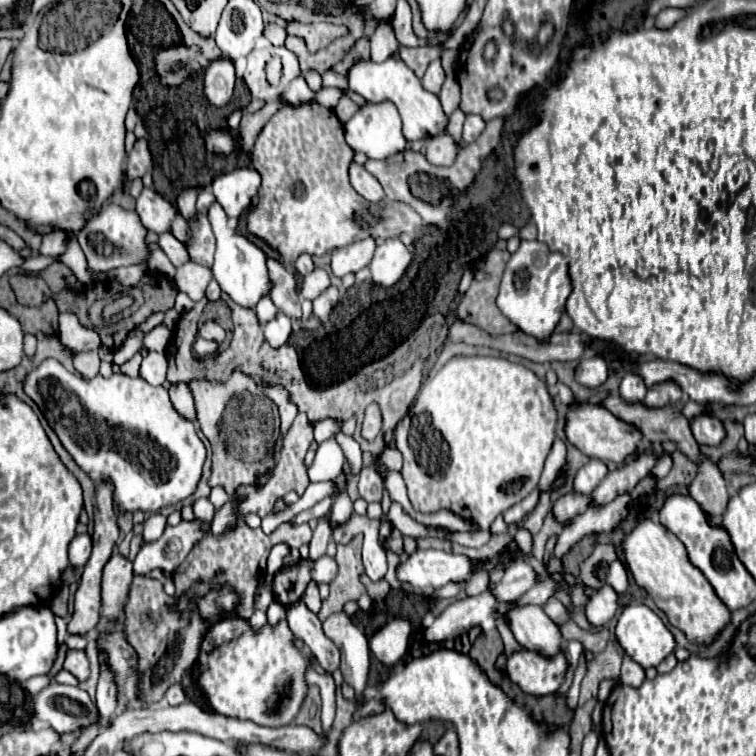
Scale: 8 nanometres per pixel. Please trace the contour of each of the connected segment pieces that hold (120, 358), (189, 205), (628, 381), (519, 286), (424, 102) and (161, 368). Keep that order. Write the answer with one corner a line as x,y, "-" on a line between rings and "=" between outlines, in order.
138,333
138,335
132,335
124,341
124,345
114,353
114,363
122,365
124,361
128,361
136,351
140,351
140,345
142,345
142,337
144,333
=
202,187
186,189
178,196
176,205
184,219
190,221
196,215
196,201
201,190
=
626,373
622,383
620,383
620,397
628,403
636,403
642,401
646,397
646,383
642,381
642,377
638,377
638,373
=
522,241
506,265
496,305
520,331
538,339
540,343
546,343
556,331
562,313
566,311
570,293
572,285
566,257
552,253
540,241
=
398,55
384,63
374,63
372,59
358,57
356,63
348,69
348,87
362,95
366,101
390,99
402,115
402,127
408,141
416,141
426,135
440,135
446,129
448,119
440,107
438,97
422,87
422,81
416,77
416,73
=
148,353
140,365
140,377
146,379
150,385
164,385
166,369
168,369
168,359
164,353

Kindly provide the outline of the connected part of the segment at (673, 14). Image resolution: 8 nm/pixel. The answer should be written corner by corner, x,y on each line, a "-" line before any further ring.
664,9
664,11
656,17
656,27
668,29
668,27
672,27
682,15
684,15
684,9

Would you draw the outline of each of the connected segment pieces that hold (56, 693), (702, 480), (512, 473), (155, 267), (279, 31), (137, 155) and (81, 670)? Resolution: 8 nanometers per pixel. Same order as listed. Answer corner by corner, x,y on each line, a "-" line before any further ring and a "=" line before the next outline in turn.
52,681
32,697
32,715
46,721
56,733
70,733
94,723
98,719
98,709
80,687
=
700,461
700,471
690,483
688,491
702,505
702,509
712,515
712,523
718,523
730,501
728,487
720,469
714,463
=
452,357
422,385
410,413
398,423
394,439
404,457
402,477
412,507
420,513
448,509
482,529
536,489
556,437
556,407
544,381
502,357
=
152,251
148,265
150,265
150,271
158,271
158,273
162,273
162,275
166,275
166,277
174,277
174,273
176,273
174,265
172,265
170,259
164,255
164,251
=
268,23
268,25
266,25
266,29
264,29
264,37
266,37
272,45
280,47
280,45
284,45
286,29
284,29
284,27
280,27
280,25
276,25
276,23
=
140,139
140,141
136,141
134,149
128,153
128,159
126,159
126,183
124,183
124,187
128,187
130,181
142,177
150,169
152,169
152,155
150,155
148,143
144,139
=
68,651
64,669
68,669
74,677
78,677
78,681
86,681
90,677
90,661
84,651

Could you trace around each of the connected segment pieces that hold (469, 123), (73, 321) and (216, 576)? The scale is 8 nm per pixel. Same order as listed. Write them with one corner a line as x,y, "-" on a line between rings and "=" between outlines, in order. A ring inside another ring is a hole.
466,115
466,121
464,121
464,133
462,133
464,143
476,141
476,139
482,135
484,127
486,127
486,123
482,121
480,115
=
60,313
60,343
76,353
80,351
96,351
100,347
100,337
94,329
80,325
76,315
=
244,523
232,531
226,533
222,537
214,537
214,535
206,535
196,547
194,551
190,551
190,555
186,557
186,561
176,569
176,597
180,597
186,589
190,589
190,585
196,585
198,581
202,581
202,585
212,587
212,585
220,585
220,583
228,583
232,585
240,595
242,595
242,603
240,603
240,613
244,617
252,615
252,605
254,605
254,595
256,589
264,577
266,571
266,559
270,553
270,547
284,541
290,547
300,547
304,543
310,543
312,537
312,529
308,525
300,525
300,527
292,527
290,523
282,525
276,533
272,535
264,535
262,529
250,529

